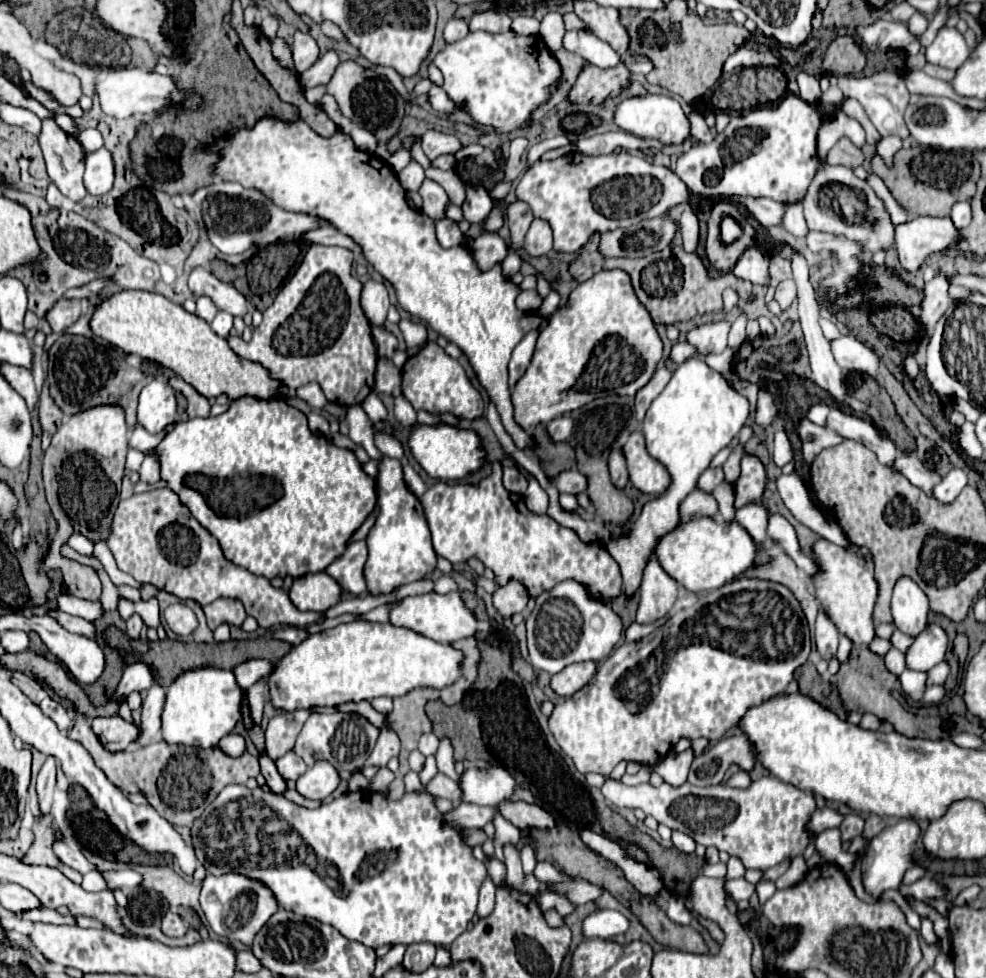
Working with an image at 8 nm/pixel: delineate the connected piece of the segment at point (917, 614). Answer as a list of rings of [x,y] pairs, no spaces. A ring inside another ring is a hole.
[[[900,578],[892,594],[894,626],[908,636],[918,636],[928,626],[928,598],[912,578]]]

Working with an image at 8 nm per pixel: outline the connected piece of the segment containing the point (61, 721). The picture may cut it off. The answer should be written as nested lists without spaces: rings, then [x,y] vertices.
[[[46,696],[46,698],[40,702],[40,710],[42,710],[48,718],[52,718],[60,730],[68,730],[68,726],[70,726],[70,716],[68,716],[68,710],[66,710],[66,706],[64,706],[62,702]]]

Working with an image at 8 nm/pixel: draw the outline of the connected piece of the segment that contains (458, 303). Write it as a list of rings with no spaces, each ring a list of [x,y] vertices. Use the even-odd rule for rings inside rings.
[[[264,116],[256,120],[252,128],[238,126],[220,134],[208,146],[208,152],[218,154],[218,160],[214,162],[214,176],[226,182],[234,180],[244,188],[256,188],[266,198],[270,198],[276,206],[288,212],[310,214],[328,220],[336,230],[350,236],[362,248],[362,254],[372,264],[372,268],[394,286],[398,304],[406,312],[418,316],[440,336],[460,346],[460,350],[468,356],[480,384],[486,388],[490,400],[496,402],[502,424],[508,430],[508,434],[514,438],[516,446],[530,448],[530,436],[514,422],[514,410],[512,410],[506,378],[508,378],[508,362],[512,350],[530,330],[538,328],[542,320],[538,318],[536,312],[520,312],[516,308],[514,300],[520,292],[520,286],[516,286],[514,282],[502,276],[500,264],[496,264],[488,272],[480,272],[474,266],[474,258],[470,258],[468,248],[452,246],[444,250],[436,240],[434,220],[422,214],[420,210],[408,206],[406,190],[400,186],[392,168],[380,158],[376,158],[374,154],[358,150],[352,138],[342,130],[338,130],[330,138],[322,138],[302,120],[286,122],[276,116]]]

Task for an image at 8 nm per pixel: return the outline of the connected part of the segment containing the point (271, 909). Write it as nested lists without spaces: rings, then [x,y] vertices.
[[[234,872],[224,876],[208,874],[204,878],[204,886],[200,892],[200,906],[204,910],[210,928],[218,936],[228,940],[238,940],[244,946],[252,944],[254,934],[278,910],[278,904],[274,902],[274,898],[270,898],[270,890],[266,890],[266,886],[258,886],[258,882],[250,882],[250,878]]]

